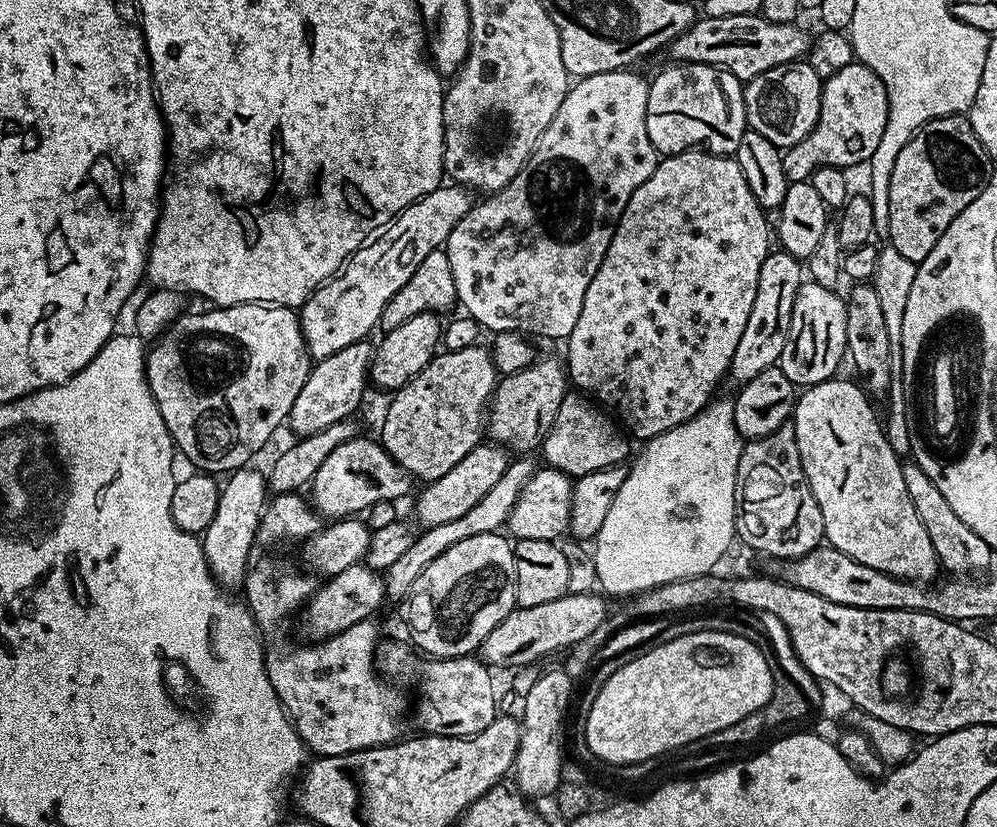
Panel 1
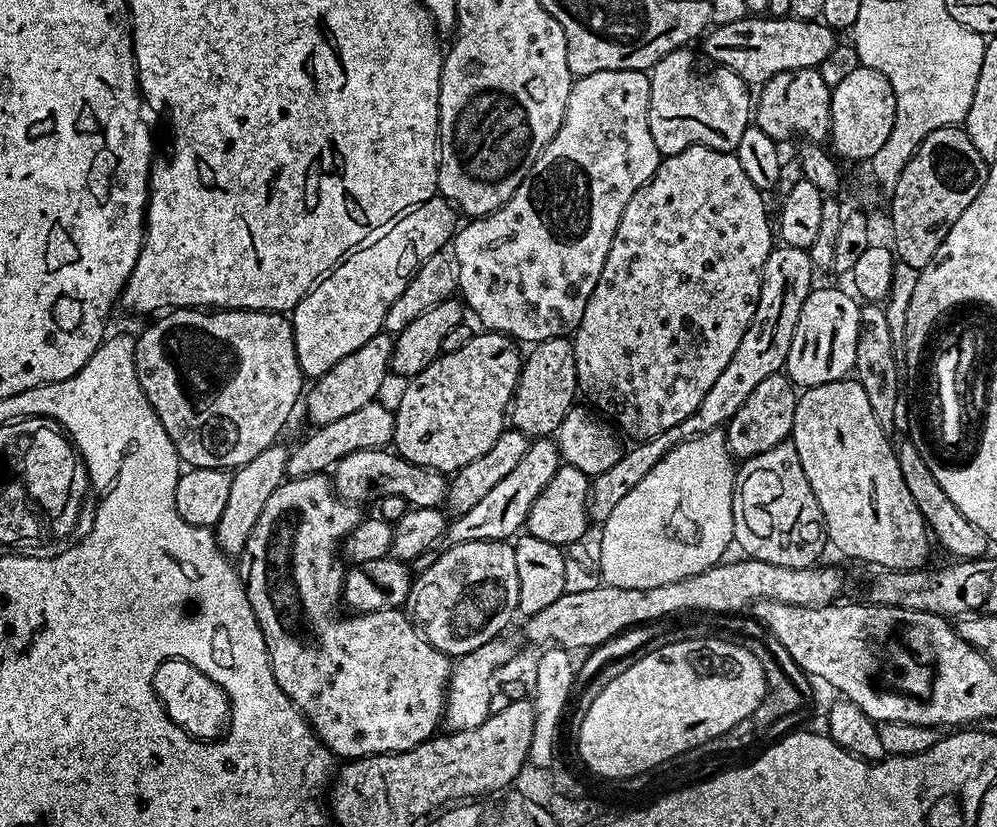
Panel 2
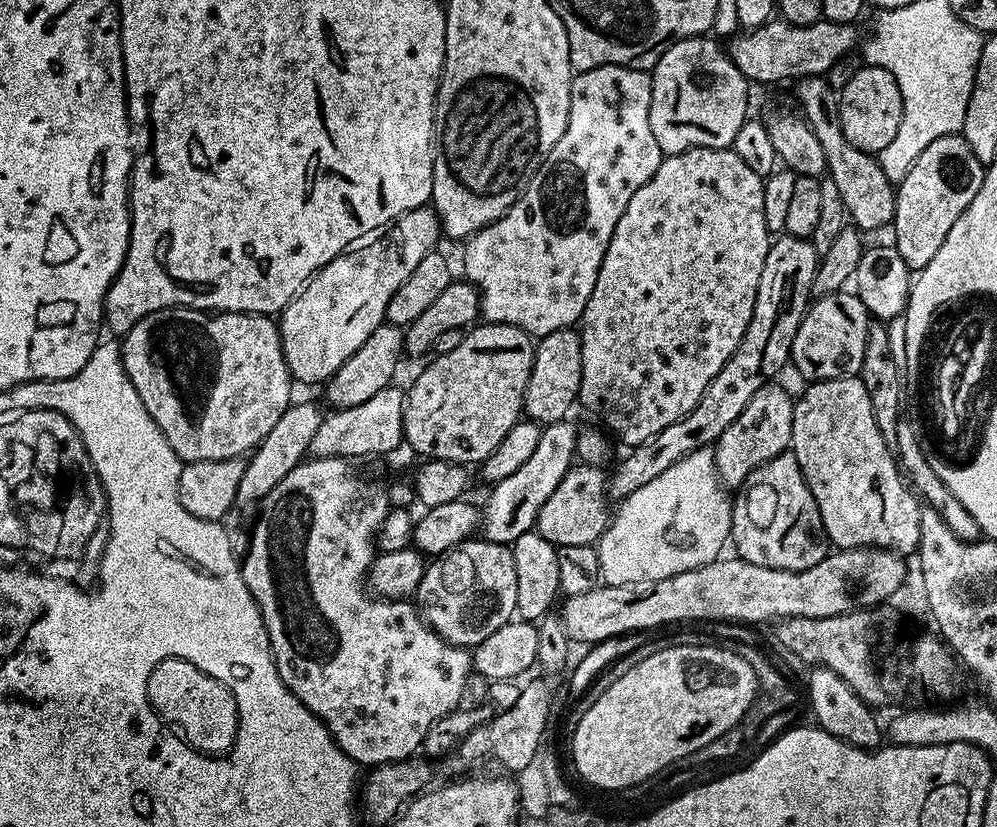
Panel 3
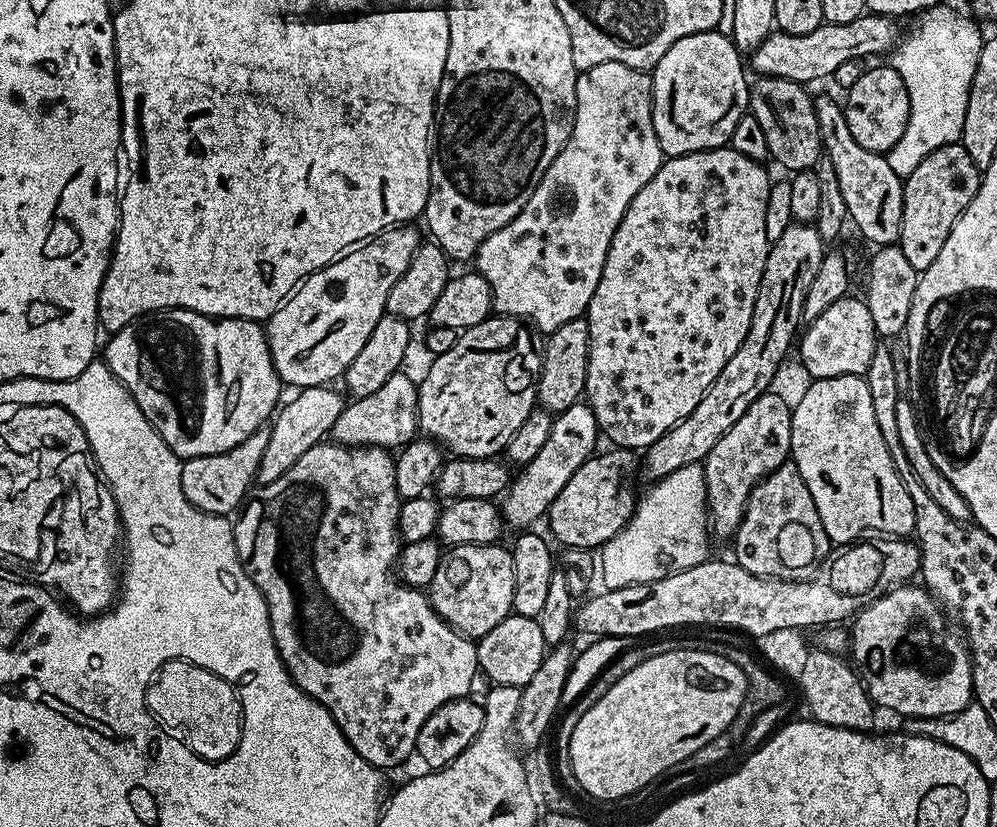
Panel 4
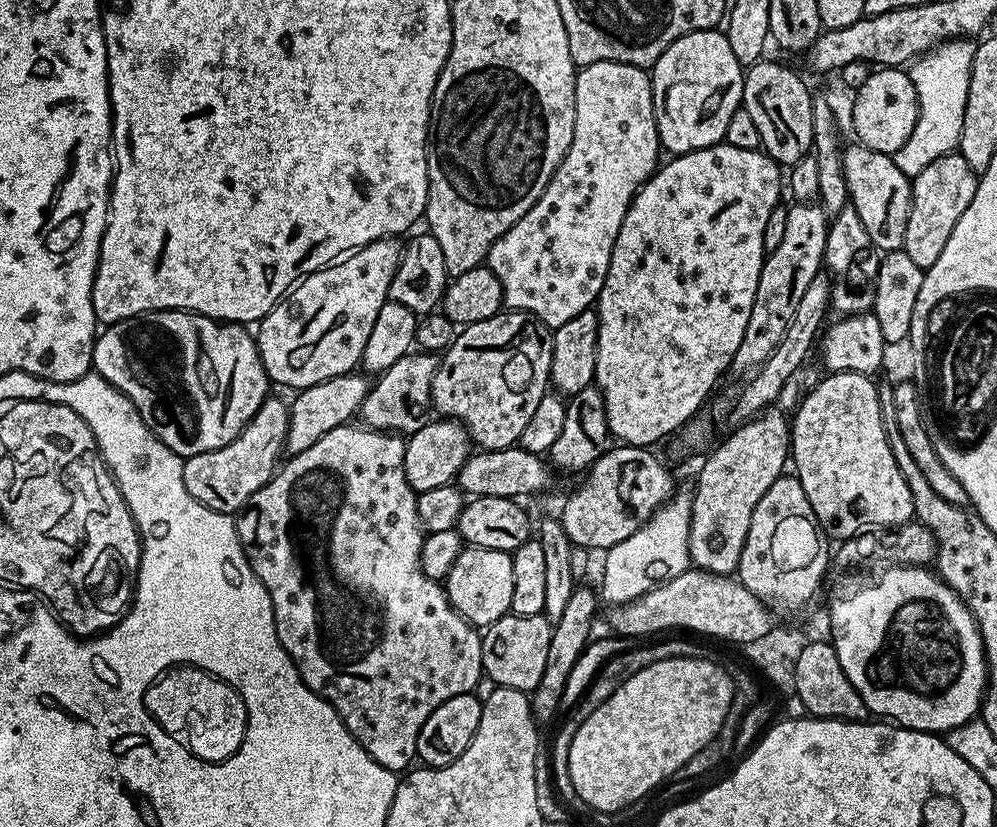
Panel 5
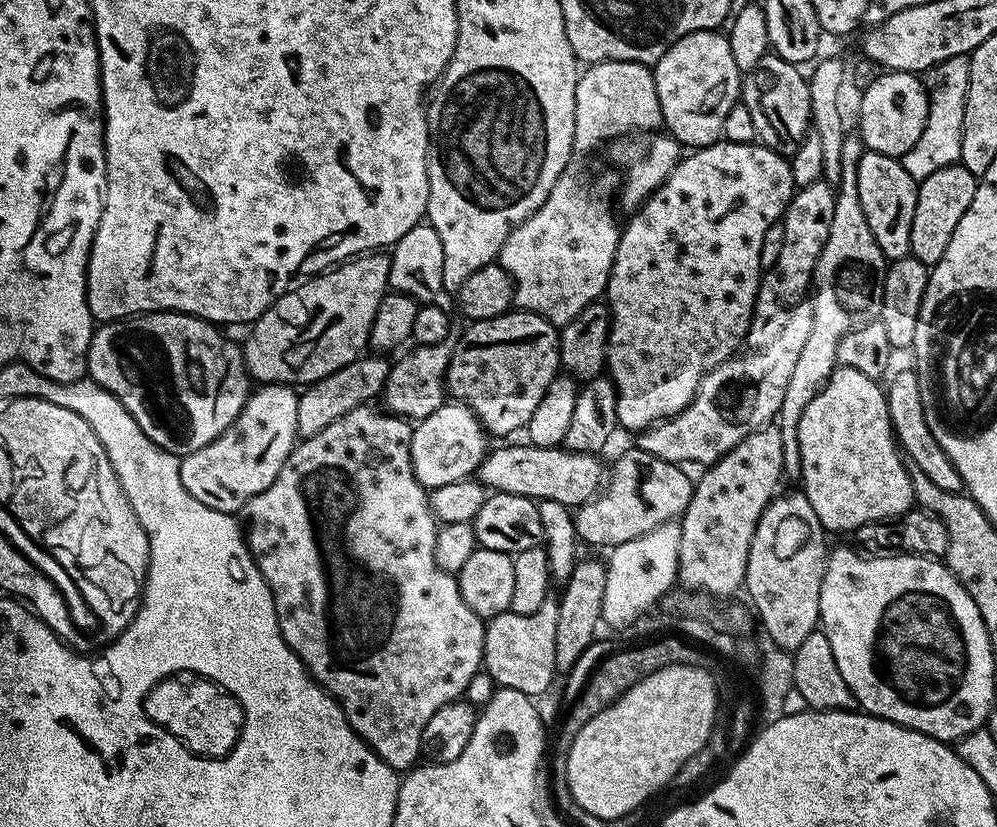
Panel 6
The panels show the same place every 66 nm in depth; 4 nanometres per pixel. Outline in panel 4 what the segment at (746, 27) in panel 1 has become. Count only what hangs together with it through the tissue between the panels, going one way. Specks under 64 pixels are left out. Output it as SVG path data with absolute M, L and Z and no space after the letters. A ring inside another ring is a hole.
M865 14L854 18L854 22L820 24L818 30L810 30L810 34L786 34L773 30L750 53L750 68L756 71L757 77L777 76L805 86L811 85L811 80L828 80L837 68L852 59L864 60L868 56L880 56L883 52L884 55L891 53L898 43L896 24L891 16Z

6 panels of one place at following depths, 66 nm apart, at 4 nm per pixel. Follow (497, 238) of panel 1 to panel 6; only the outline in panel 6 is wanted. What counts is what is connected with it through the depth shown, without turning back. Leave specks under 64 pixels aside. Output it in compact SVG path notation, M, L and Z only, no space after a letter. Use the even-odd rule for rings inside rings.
M607 60L585 67L579 73L574 102L573 153L592 152L599 144L607 145L633 134L655 133L663 122L656 77L649 65ZM576 162L569 163L546 202L506 238L498 262L510 274L512 299L519 311L533 312L563 326L605 295L622 231L607 196L604 188L592 189L591 178Z

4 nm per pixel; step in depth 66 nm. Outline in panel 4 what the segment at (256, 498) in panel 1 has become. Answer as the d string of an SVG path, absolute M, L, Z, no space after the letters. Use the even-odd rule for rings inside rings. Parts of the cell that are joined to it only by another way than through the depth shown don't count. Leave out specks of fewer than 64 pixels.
M332 386L301 388L288 405L285 403L275 413L268 431L266 450L256 471L257 485L263 486L282 478L282 474L286 474L286 470L290 470L290 466L294 466L294 462L298 462L298 458L306 454L306 450L321 443L331 433L334 422L338 422L338 414L342 414L346 403L345 397L340 397L334 389Z

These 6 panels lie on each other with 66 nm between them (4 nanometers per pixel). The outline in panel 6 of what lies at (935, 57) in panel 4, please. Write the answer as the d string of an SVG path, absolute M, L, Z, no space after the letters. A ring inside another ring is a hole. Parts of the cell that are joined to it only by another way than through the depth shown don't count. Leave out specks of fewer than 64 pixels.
M955 56L939 65L935 73L940 85L930 92L928 117L922 130L922 138L914 142L914 146L902 157L906 174L910 174L917 182L930 178L934 170L942 170L951 164L960 163L962 154L962 122L966 106L966 90L968 89L968 56Z

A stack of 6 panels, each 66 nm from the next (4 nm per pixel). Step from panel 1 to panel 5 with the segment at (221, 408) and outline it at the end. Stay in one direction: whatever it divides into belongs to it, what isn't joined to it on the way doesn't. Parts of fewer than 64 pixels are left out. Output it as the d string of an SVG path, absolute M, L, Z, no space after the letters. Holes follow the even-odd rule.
M150 310L143 316L124 318L117 324L109 324L105 327L97 335L96 343L92 345L92 368L102 378L106 378L106 382L110 382L122 394L126 394L126 398L130 398L130 402L134 402L138 414L142 414L142 422L146 422L146 426L150 426L152 433L166 447L174 450L174 454L178 454L181 458L206 454L210 450L218 450L229 444L248 425L250 418L254 418L254 414L258 412L262 402L269 399L270 381L266 370L262 366L260 351L256 349L255 335L251 331L248 333L248 331L247 327L235 322L217 322L210 319L209 316L197 316L194 312Z

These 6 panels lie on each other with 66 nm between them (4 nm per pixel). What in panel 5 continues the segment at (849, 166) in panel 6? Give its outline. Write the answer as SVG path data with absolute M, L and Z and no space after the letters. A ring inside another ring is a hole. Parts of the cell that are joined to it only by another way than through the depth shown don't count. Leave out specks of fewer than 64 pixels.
M850 206L831 219L826 238L824 264L832 278L831 311L841 317L856 316L859 312L870 312L874 302L874 290L878 282L878 266L881 253L870 242L870 234L866 234L866 226L862 226L862 218Z

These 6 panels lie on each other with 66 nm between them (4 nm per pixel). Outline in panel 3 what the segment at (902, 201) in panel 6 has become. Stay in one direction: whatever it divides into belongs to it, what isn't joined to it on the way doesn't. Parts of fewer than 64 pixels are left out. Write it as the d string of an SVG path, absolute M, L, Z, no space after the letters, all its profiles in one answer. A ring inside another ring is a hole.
M805 76L799 81L798 87L799 111L814 134L818 134L818 142L822 142L822 150L828 159L827 175L834 186L838 186L838 194L842 194L844 209L848 211L851 223L865 233L876 232L884 227L887 229L896 212L896 188L893 181L882 174L882 166L875 155L858 150L846 142L846 134L842 134L838 92L828 85L824 76Z

